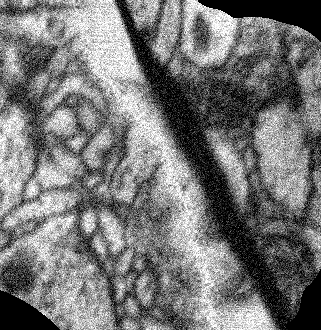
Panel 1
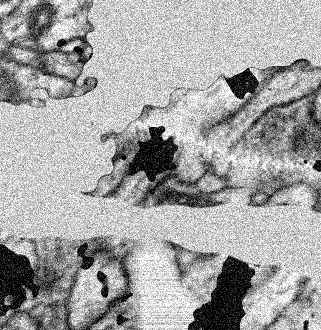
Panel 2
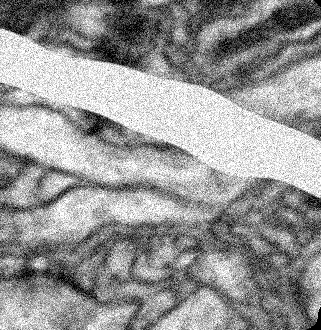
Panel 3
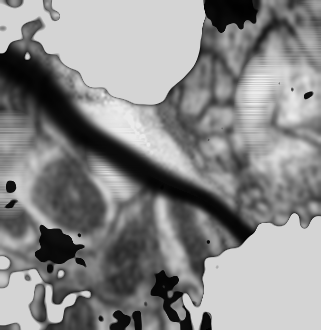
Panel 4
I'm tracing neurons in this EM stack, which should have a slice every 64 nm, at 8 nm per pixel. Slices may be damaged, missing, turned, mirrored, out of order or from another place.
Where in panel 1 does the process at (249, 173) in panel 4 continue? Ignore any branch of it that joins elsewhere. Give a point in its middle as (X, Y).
(62, 121)

